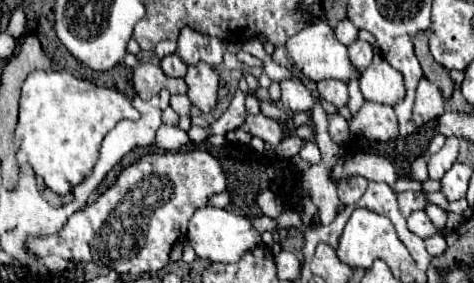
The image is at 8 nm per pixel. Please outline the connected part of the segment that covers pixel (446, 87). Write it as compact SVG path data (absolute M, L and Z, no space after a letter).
M425 31L417 33L413 37L413 45L415 45L415 55L417 55L417 59L419 59L421 67L423 67L425 77L429 81L433 81L441 89L441 93L443 93L445 99L449 99L451 93L453 93L453 81L449 77L449 71L431 57L429 45L427 45L427 33Z

